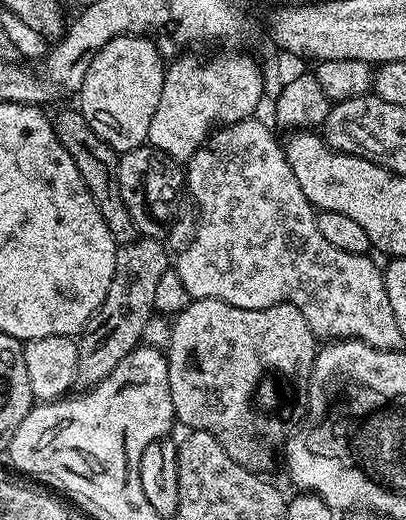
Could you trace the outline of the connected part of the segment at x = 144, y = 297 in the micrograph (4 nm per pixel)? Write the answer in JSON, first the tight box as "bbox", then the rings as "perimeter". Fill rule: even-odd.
{"bbox":[77,235,171,387],"perimeter":[[[141,235],[118,248],[115,275],[111,279],[111,287],[107,287],[107,299],[103,299],[96,315],[89,320],[89,330],[77,346],[78,386],[92,387],[107,379],[107,375],[127,359],[129,352],[142,344],[147,323],[155,316],[155,283],[159,283],[159,279],[163,279],[171,269],[171,253],[169,257],[161,245],[164,244],[158,238]]]}

